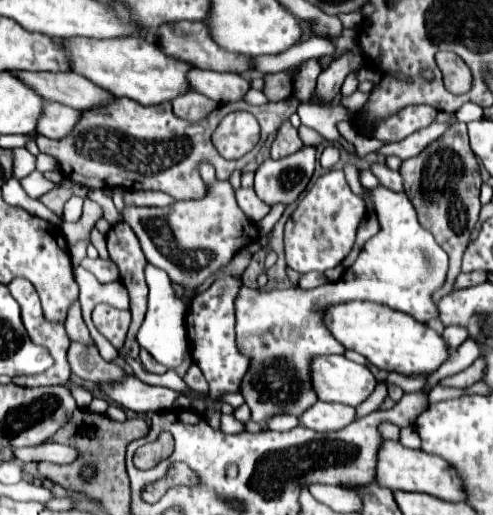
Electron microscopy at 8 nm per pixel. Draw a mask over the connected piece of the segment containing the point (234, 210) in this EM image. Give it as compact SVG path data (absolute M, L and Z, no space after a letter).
M201 163L199 171L206 187L210 187L200 201L176 201L170 207L124 207L122 211L124 221L140 239L146 259L164 269L172 283L186 285L188 291L202 285L206 277L232 261L242 247L258 237L256 225L238 207L230 181L218 181L209 163Z

